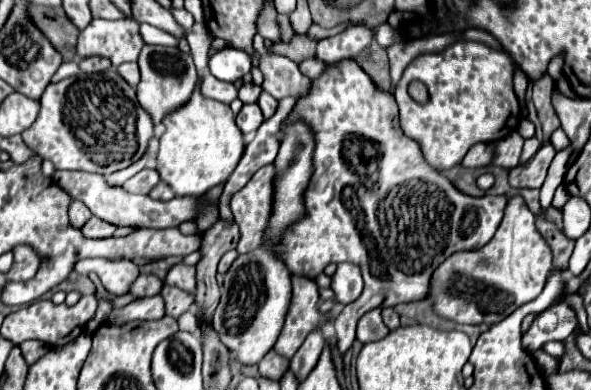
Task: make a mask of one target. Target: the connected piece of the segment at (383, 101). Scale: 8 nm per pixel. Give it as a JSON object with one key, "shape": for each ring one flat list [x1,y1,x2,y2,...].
{"shape":[[353,59,331,63,329,69,313,81,309,95,297,101,289,119,305,119,315,127,315,177,305,193,305,221,295,223,295,227,283,235,279,253,293,275,311,281,315,281,329,263,349,261,361,267,365,281,361,299,345,305,335,319,339,351,345,353,355,339,357,321,367,311,427,297,427,281,439,261,447,259,455,249,477,249,485,245,503,219,507,195,471,197,435,171,425,161,421,145,401,131,395,97,389,91,381,91]]}

